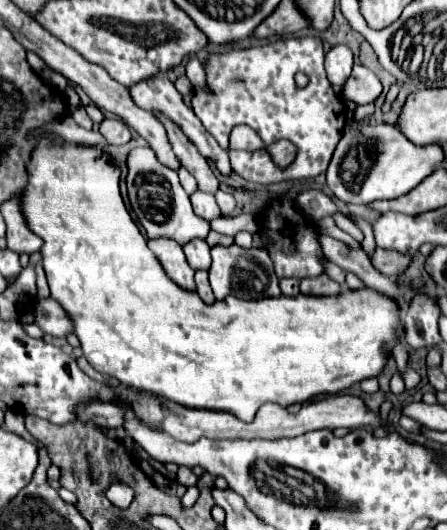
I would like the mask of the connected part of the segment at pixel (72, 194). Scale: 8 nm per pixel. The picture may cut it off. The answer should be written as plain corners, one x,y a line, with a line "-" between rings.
44,138
30,154
26,166
28,184
20,192
24,220
44,240
40,254
52,298
70,314
84,358
98,372
114,376
130,388
160,394
176,404
232,412
246,422
266,402
288,408
318,394
348,390
364,378
382,374
404,332
400,304
394,298
370,288
358,288
340,290
336,296
298,294
260,300
242,300
230,294
222,302
208,306
196,292
180,290
166,278
124,206
120,172
112,156
98,146
54,144

